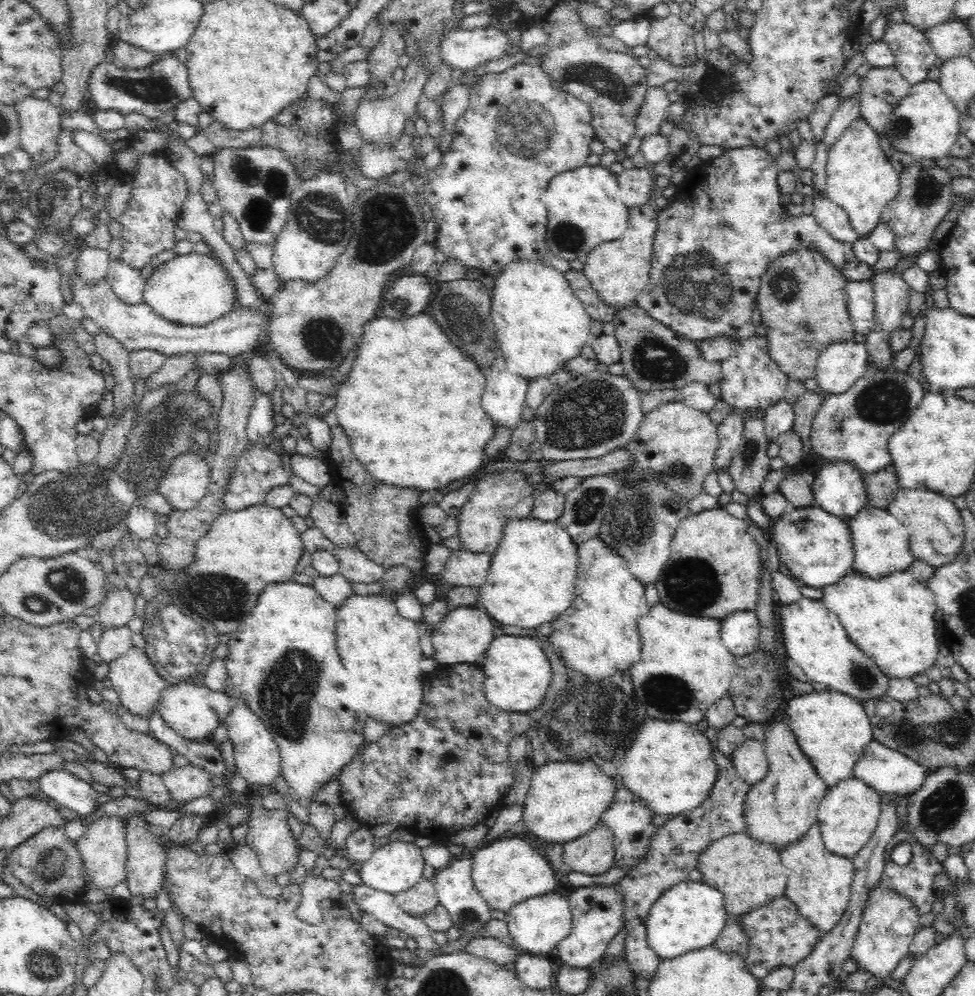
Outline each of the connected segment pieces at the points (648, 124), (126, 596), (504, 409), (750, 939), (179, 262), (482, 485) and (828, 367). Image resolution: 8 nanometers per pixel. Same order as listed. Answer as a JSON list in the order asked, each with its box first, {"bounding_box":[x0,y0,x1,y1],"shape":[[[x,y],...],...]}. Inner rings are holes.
[{"bounding_box":[633,87,670,139],"shape":[[[649,87],[642,106],[639,108],[639,114],[635,121],[636,131],[633,136],[643,139],[658,133],[660,128],[665,126],[666,108],[670,105],[666,97],[667,93],[662,87]]]},{"bounding_box":[95,587,135,632],"shape":[[[115,587],[107,600],[97,608],[95,617],[102,632],[118,626],[127,626],[135,617],[135,600],[127,587]]]},{"bounding_box":[481,354,529,430],"shape":[[[501,354],[495,357],[486,378],[481,406],[492,419],[495,428],[516,430],[521,422],[528,387],[529,381],[524,376],[508,371]]]},{"bounding_box":[737,897,821,979],"shape":[[[775,897],[766,906],[754,909],[737,917],[741,931],[746,935],[746,954],[750,974],[764,979],[780,967],[794,968],[808,957],[821,939],[816,927],[797,912],[797,907],[789,897]]]},{"bounding_box":[143,251,237,327],"shape":[[[191,251],[186,255],[172,255],[168,262],[145,274],[143,302],[172,323],[201,327],[232,312],[237,307],[237,294],[228,272],[210,253]]]},{"bounding_box":[457,470,536,555],"shape":[[[515,470],[494,472],[480,478],[470,499],[457,514],[460,546],[472,554],[491,555],[497,549],[502,530],[509,521],[531,516],[536,495],[534,486],[530,486],[529,476]]]},{"bounding_box":[815,339,869,395],"shape":[[[853,339],[830,344],[819,355],[815,366],[818,391],[827,395],[844,393],[869,368],[868,349]]]}]

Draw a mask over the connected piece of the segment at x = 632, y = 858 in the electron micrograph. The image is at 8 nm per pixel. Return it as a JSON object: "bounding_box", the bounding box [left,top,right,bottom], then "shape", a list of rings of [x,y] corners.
{"bounding_box":[601,778,657,873],"shape":[[[616,778],[616,792],[614,792],[613,802],[605,808],[601,816],[601,823],[605,824],[613,834],[615,846],[614,866],[622,867],[630,873],[630,870],[638,864],[640,858],[646,856],[649,850],[650,838],[654,836],[657,828],[652,827],[650,821],[652,809],[641,799],[630,792],[624,783]]]}

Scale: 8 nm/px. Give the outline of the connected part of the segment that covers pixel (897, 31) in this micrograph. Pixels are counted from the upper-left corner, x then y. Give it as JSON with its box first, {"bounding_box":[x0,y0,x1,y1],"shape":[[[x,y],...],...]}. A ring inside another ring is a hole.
{"bounding_box":[881,6,937,84],"shape":[[[886,6],[882,8],[881,16],[886,17],[886,26],[884,26],[884,34],[881,42],[884,42],[894,55],[894,66],[898,69],[903,77],[911,84],[920,84],[922,81],[928,80],[930,70],[935,67],[937,57],[933,52],[932,46],[922,31],[913,29],[911,25],[904,22],[896,22],[893,12],[896,7]]]}

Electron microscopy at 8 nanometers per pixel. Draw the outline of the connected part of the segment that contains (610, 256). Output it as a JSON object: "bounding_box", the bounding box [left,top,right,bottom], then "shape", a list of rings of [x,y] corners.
{"bounding_box":[581,202,657,306],"shape":[[[652,202],[630,208],[627,227],[618,241],[599,244],[584,256],[581,271],[589,280],[592,290],[606,306],[630,306],[646,288],[653,263],[653,232],[657,230],[656,207]]]}

